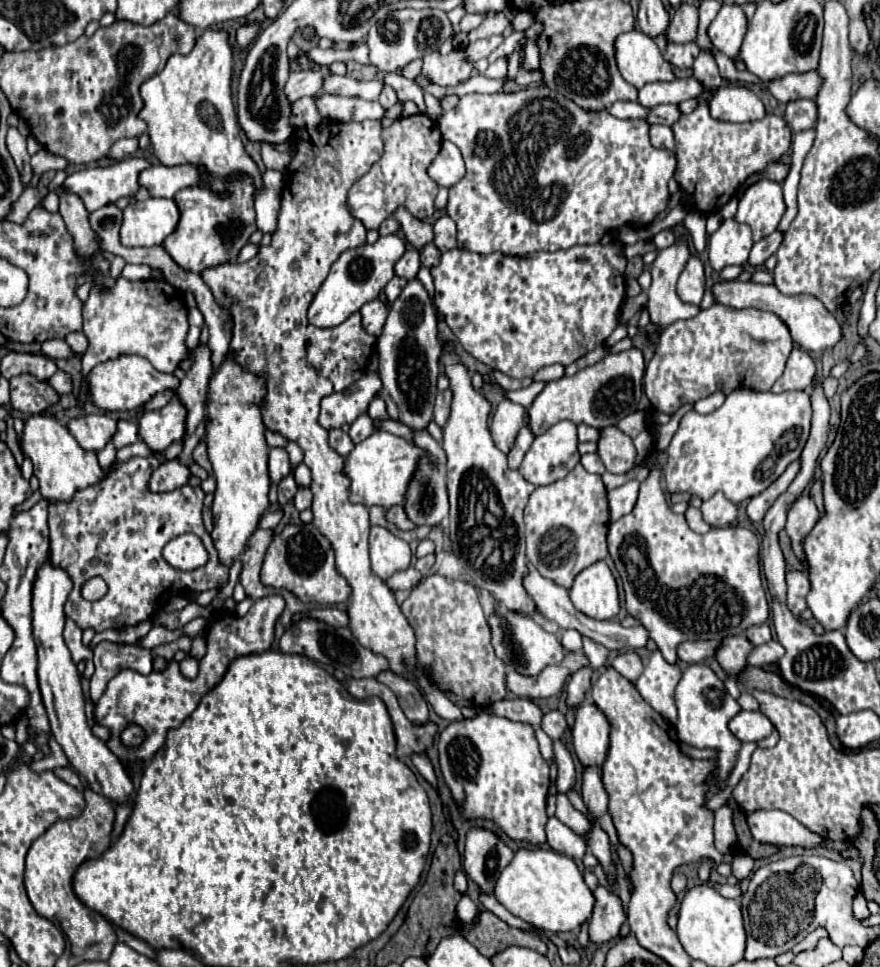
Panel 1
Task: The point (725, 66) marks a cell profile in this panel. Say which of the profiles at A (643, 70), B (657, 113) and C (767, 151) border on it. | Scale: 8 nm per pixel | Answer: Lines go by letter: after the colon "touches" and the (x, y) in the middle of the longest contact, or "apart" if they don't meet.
A: apart
B: apart
C: touches (716, 64)

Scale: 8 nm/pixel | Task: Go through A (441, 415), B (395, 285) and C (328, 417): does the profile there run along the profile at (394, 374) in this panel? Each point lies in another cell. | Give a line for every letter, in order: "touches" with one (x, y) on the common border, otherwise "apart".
A: touches (433, 405)
B: touches (399, 293)
C: touches (380, 379)

